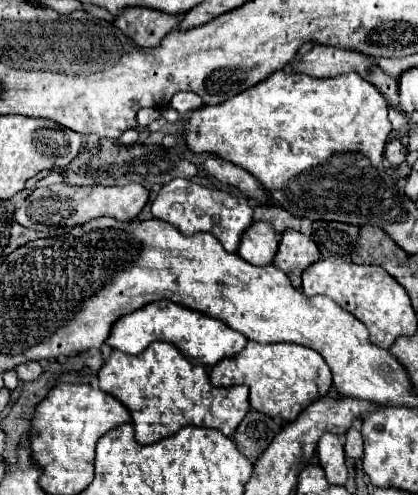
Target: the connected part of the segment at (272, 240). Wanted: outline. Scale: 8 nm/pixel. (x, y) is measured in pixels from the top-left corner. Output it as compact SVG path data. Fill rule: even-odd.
M252 223L242 235L238 255L252 265L270 265L278 249L278 233L270 223Z

